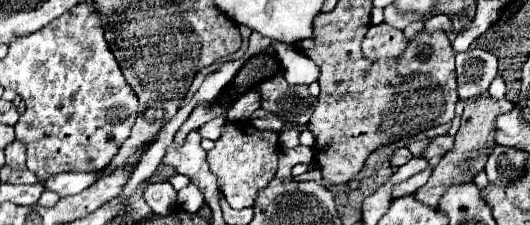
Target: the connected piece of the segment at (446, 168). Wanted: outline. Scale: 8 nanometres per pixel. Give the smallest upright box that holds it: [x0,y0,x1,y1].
[414,97,514,207]

